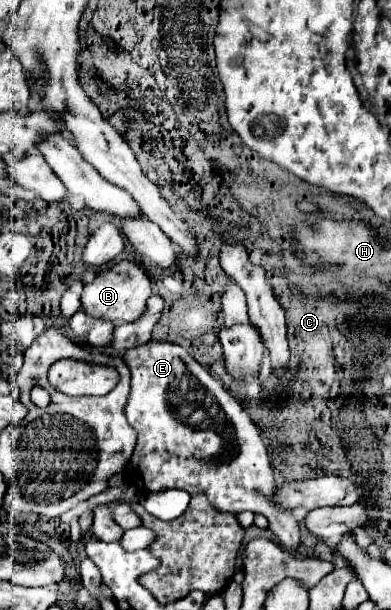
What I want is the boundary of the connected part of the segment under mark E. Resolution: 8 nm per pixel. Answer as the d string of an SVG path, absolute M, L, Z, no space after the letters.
M150 340L146 346L128 350L124 356L126 366L132 374L130 398L126 404L126 418L138 434L134 454L124 478L132 482L138 490L158 492L166 488L186 490L188 494L206 494L210 504L220 512L260 512L270 522L270 532L274 532L278 544L288 550L298 550L300 546L300 524L290 510L274 510L270 506L270 494L274 494L274 474L270 466L268 448L258 432L254 416L238 400L234 400L198 360L194 360L182 346L170 342Z

